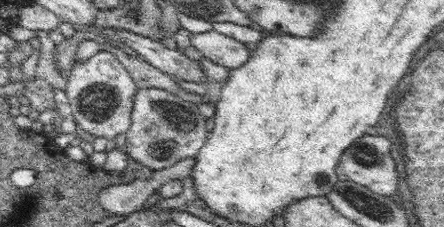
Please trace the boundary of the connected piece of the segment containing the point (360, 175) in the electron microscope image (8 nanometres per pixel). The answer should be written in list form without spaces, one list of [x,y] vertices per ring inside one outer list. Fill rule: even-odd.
[[[365,135],[358,138],[341,155],[336,168],[337,174],[345,174],[349,180],[366,186],[374,193],[391,197],[397,193],[397,171],[395,171],[395,162],[391,154],[391,142],[389,138],[383,136]]]

